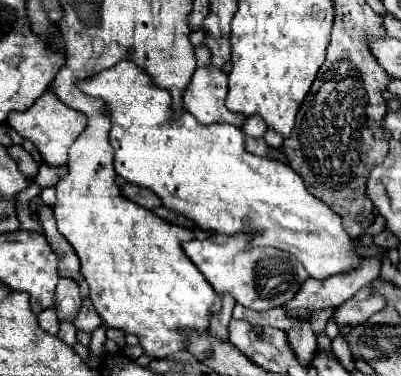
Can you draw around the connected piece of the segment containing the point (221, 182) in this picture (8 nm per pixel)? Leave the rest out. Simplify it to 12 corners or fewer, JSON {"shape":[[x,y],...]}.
{"shape":[[131,61],[77,83],[115,171],[201,229],[291,253],[313,279],[353,241],[285,163],[201,125]]}

